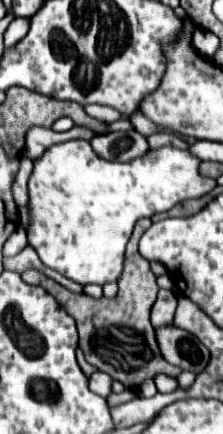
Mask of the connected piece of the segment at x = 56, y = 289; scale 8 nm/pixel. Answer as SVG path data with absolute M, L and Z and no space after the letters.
M143 218L135 224L133 236L127 244L125 264L119 278L119 292L115 298L95 300L87 294L75 294L37 270L27 270L21 274L23 282L33 286L43 286L75 318L79 330L79 348L83 350L87 362L93 364L97 370L109 374L113 380L119 380L129 390L137 390L143 380L153 378L157 374L169 374L169 376L181 374L181 368L173 368L169 362L163 360L155 340L155 330L149 322L149 312L157 298L159 286L155 282L155 274L149 268L149 262L137 252L139 238L149 226L151 226L149 218Z

